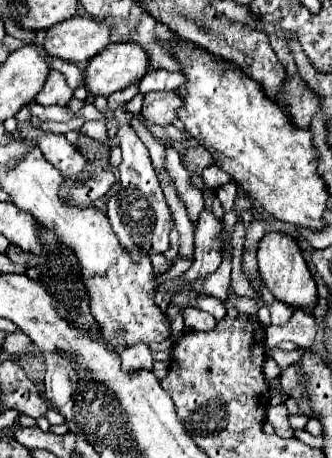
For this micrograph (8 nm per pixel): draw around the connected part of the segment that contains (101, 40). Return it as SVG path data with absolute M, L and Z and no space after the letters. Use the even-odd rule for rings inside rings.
M73 17L45 31L43 47L49 57L85 63L109 45L109 27L91 17Z

